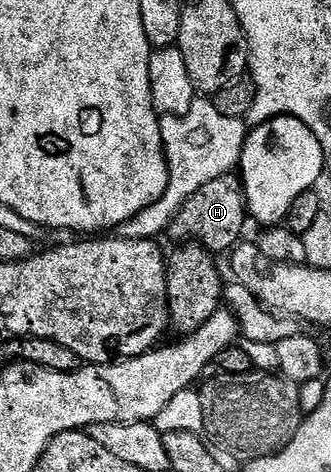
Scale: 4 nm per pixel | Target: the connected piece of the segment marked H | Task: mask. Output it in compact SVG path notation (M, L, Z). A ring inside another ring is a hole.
M234 174L220 176L210 181L199 192L193 193L174 215L169 235L177 241L194 241L211 253L230 252L240 242L243 222L248 222L247 200L243 193L243 184ZM235 177L235 179L234 179Z

